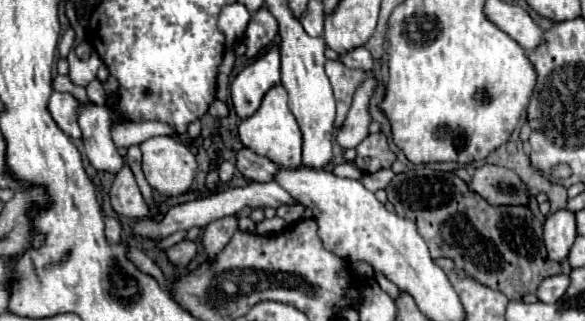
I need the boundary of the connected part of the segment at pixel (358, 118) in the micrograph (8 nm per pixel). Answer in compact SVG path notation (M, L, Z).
M368 76L354 92L354 100L352 100L352 108L342 124L342 128L338 130L338 144L346 150L346 148L356 148L366 136L368 136L368 126L372 122L370 118L370 98L374 94L376 88L376 78Z

